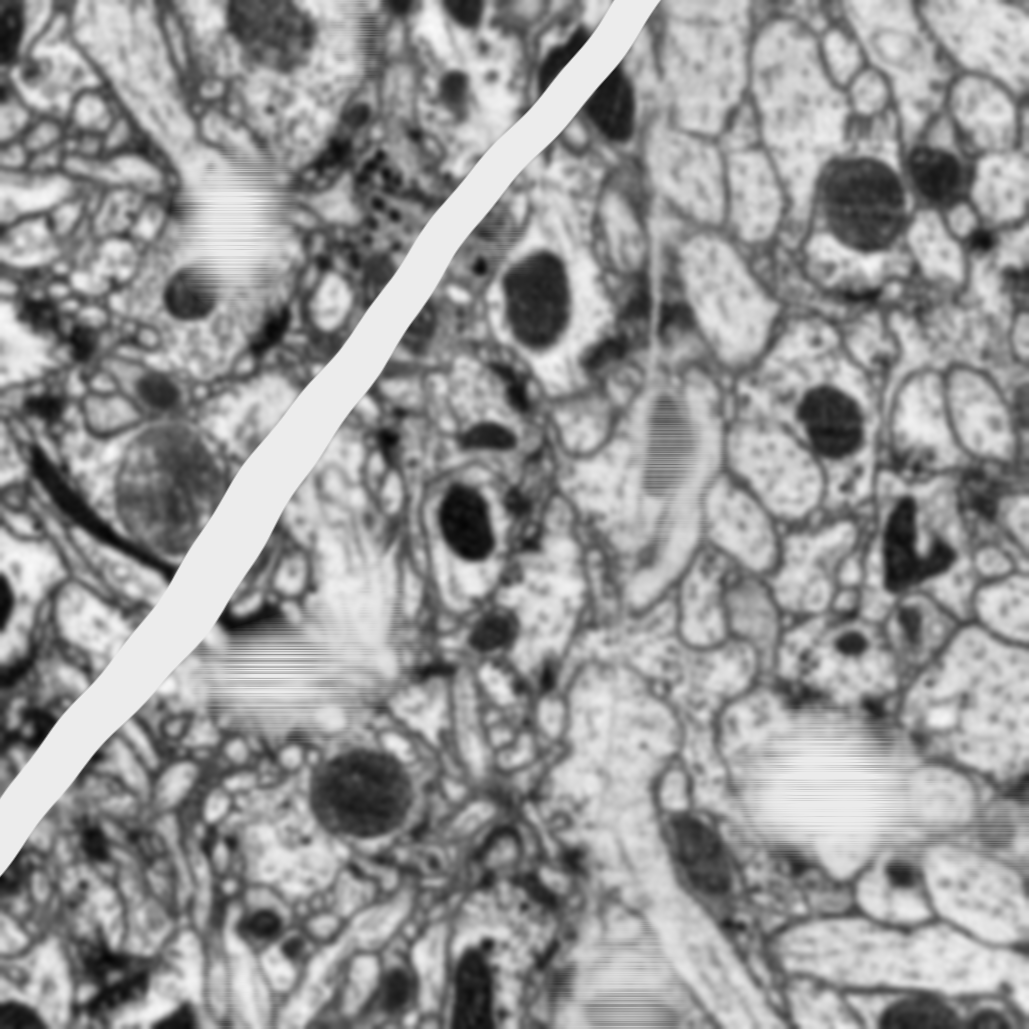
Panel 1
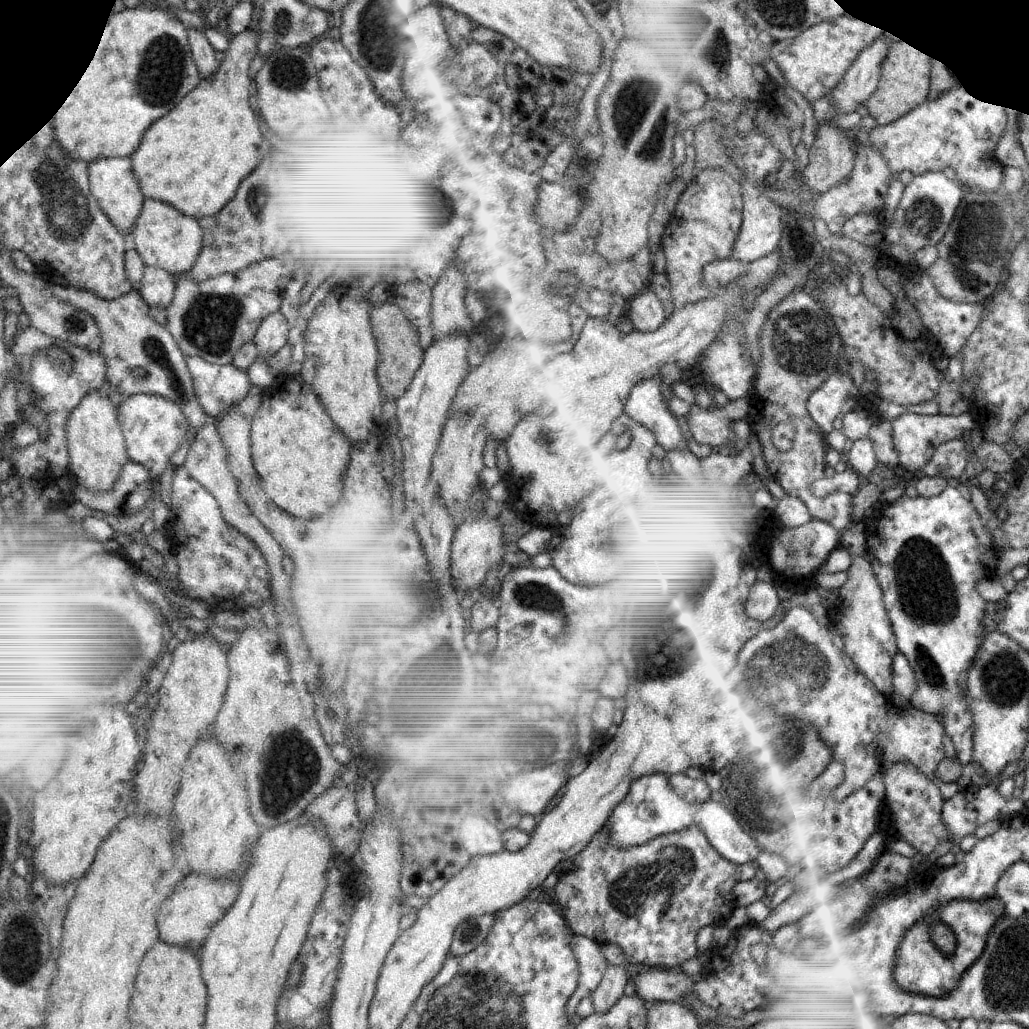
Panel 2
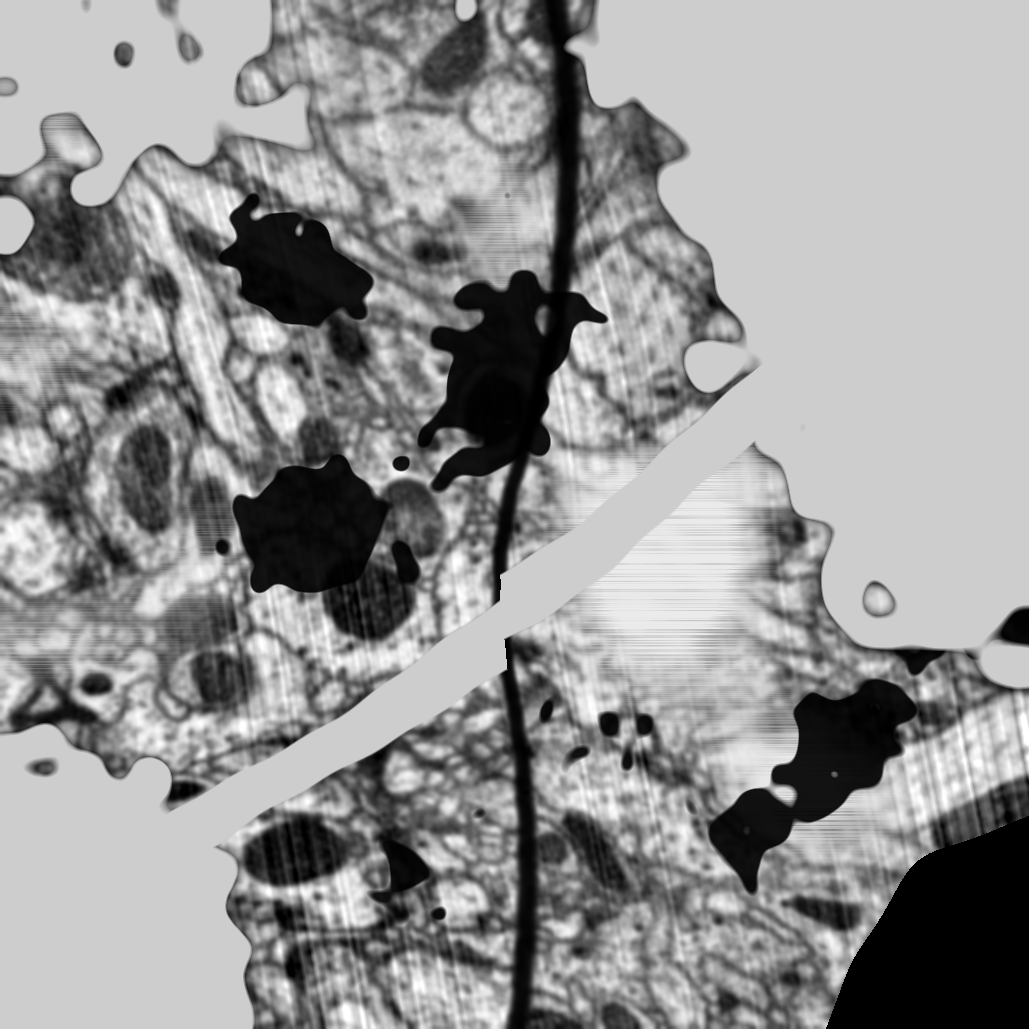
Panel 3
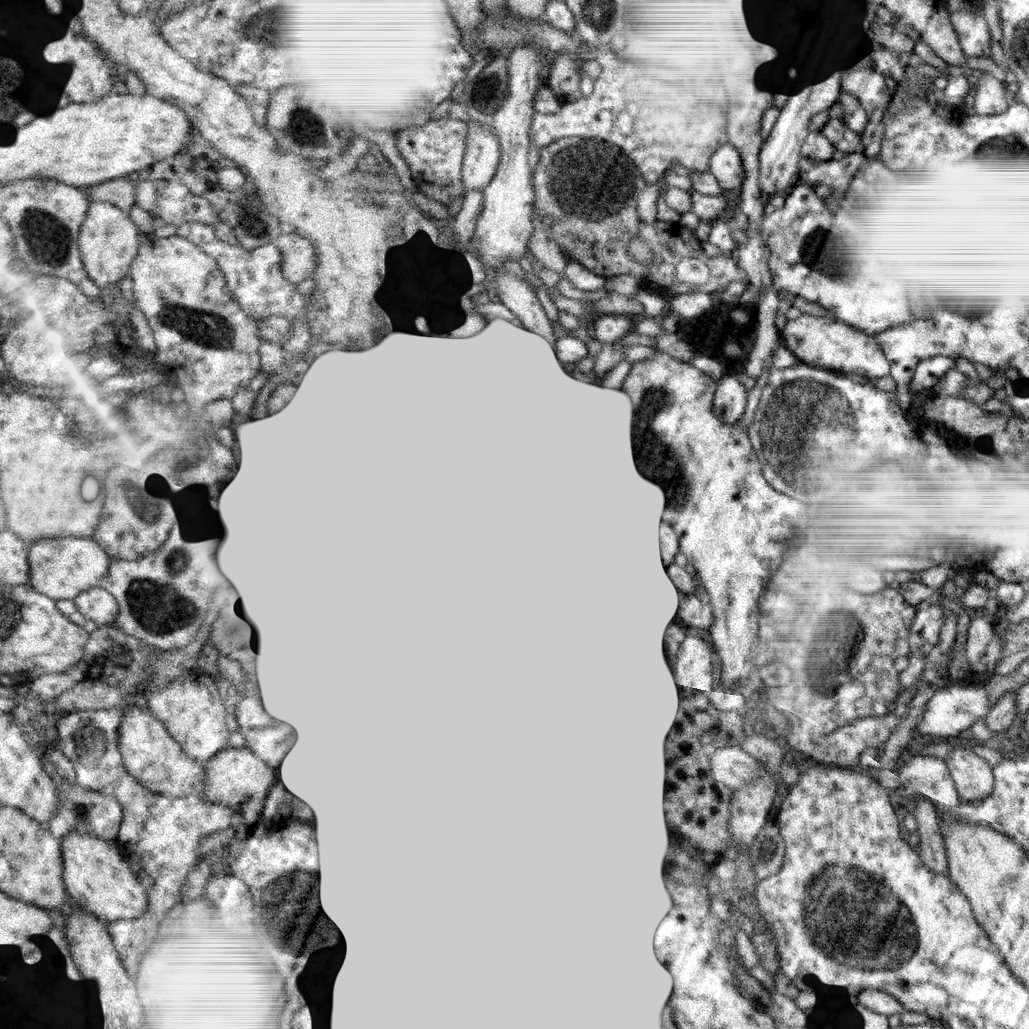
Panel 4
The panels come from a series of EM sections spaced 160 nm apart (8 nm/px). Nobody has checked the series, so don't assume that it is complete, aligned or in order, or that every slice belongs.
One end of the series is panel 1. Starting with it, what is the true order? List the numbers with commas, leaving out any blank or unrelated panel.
1, 4, 2, 3

